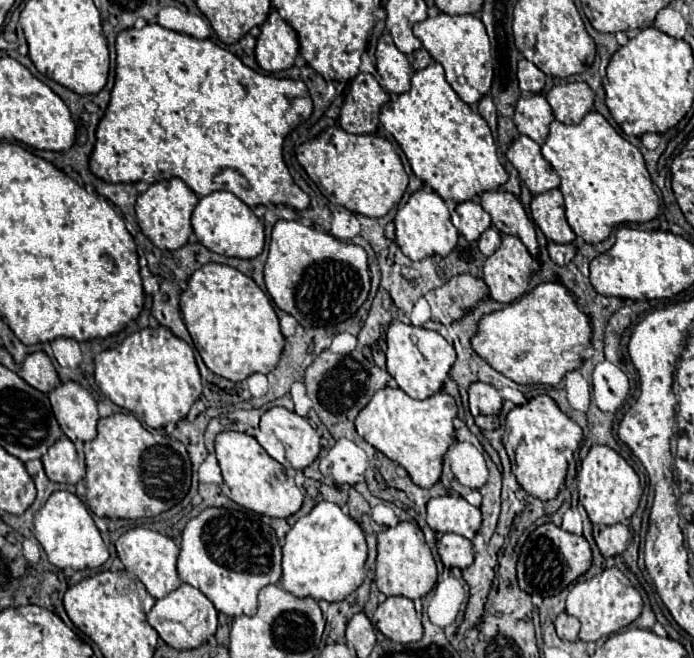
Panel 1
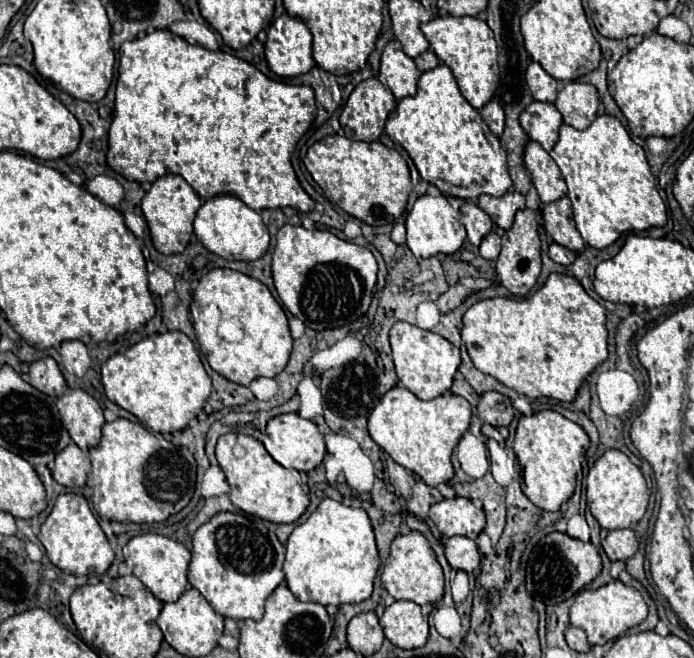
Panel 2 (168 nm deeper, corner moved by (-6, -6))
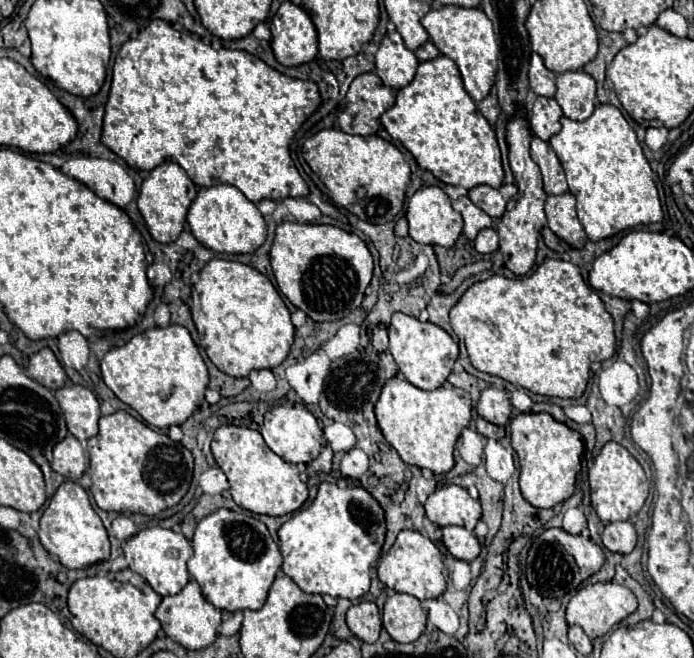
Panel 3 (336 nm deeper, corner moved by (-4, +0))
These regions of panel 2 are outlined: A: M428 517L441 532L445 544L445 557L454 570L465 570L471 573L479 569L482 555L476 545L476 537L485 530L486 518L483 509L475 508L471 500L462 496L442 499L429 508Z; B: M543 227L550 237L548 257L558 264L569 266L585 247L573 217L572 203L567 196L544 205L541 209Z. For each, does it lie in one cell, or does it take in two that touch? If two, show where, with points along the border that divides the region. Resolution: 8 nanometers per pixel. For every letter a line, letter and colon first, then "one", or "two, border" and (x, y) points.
A: two, border (445, 538), (451, 535), (465, 535), (474, 539)
B: two, border (550, 242), (559, 243), (576, 253)

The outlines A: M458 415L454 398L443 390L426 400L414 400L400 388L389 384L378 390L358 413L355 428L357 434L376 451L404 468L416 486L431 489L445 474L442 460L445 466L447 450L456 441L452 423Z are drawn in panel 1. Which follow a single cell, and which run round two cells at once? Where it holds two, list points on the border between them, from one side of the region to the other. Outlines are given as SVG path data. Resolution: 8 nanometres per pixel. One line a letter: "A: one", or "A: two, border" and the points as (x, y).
A: one

